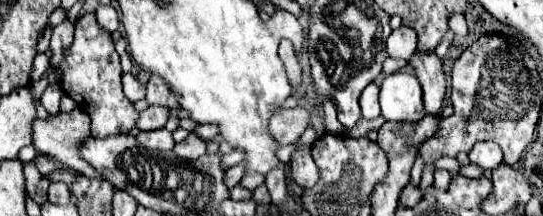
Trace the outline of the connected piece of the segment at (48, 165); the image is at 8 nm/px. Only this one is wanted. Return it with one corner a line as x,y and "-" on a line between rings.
38,154
38,156
36,156
34,164
36,164
36,168
40,170
40,174
44,174
44,176
50,176
50,174
56,170
54,160
52,160
52,158
48,158
48,156
42,156
42,154

